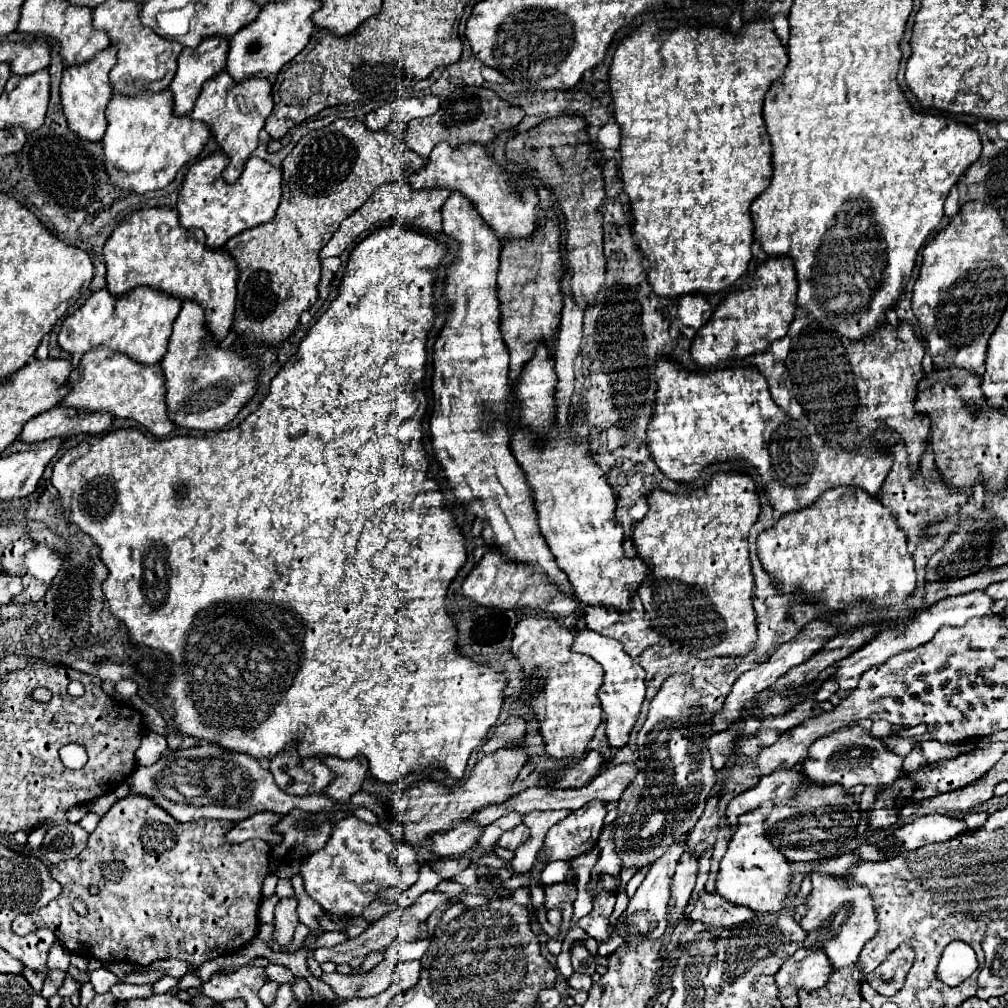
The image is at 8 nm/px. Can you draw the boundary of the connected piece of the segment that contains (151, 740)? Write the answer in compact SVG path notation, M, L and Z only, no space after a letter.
M144 733L142 743L140 743L138 751L136 751L136 761L138 761L138 765L146 765L146 767L148 767L148 765L156 763L166 747L168 747L166 737L156 735L156 733Z

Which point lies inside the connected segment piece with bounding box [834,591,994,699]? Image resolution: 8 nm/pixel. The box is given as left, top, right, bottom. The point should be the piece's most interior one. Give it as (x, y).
(957, 610)

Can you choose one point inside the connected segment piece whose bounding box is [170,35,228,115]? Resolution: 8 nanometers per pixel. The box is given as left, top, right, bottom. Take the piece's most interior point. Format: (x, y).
(195, 66)

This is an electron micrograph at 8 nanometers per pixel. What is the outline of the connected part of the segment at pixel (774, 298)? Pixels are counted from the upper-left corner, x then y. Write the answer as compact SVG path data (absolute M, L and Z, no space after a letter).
M788 255L770 257L756 271L758 275L752 285L748 289L728 293L712 317L696 331L698 335L690 353L700 367L712 367L732 357L744 359L748 355L762 353L772 341L782 339L788 333L796 311L796 273L792 259L788 259Z

